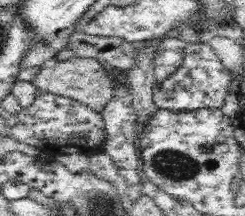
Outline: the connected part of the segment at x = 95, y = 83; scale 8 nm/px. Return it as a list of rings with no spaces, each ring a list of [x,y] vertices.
[[[75,56],[65,61],[55,59],[52,64],[40,67],[40,72],[32,78],[32,82],[39,92],[70,96],[98,112],[101,112],[113,93],[109,68],[94,57]]]

